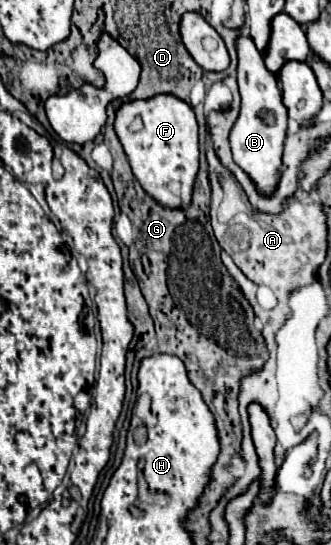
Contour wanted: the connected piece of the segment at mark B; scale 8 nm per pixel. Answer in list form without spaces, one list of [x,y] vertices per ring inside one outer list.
[[[237,36],[237,84],[241,92],[241,114],[231,130],[231,152],[233,160],[253,178],[257,188],[265,194],[271,194],[279,180],[281,150],[287,130],[287,108],[281,100],[281,90],[275,74],[267,70],[261,52],[251,42],[251,36]]]

